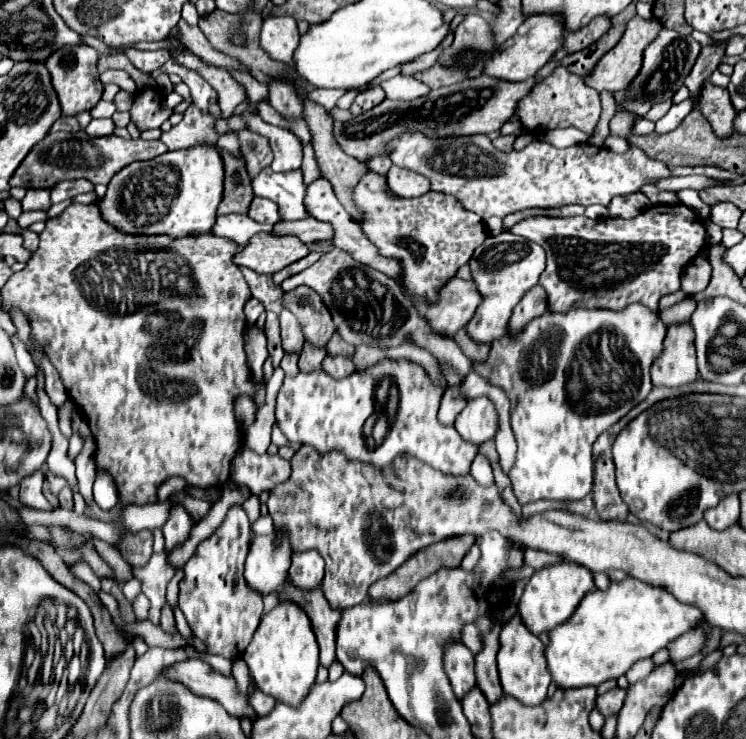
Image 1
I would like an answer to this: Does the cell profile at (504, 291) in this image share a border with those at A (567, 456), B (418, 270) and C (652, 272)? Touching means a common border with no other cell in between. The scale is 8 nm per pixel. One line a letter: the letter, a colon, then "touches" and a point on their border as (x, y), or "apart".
A: touches (498, 338)
B: touches (481, 243)
C: touches (537, 244)

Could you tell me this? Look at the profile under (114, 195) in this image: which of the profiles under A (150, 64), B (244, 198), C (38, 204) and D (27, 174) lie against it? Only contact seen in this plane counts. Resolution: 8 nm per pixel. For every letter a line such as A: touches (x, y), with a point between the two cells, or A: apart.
A: apart
B: touches (223, 181)
C: apart
D: touches (137, 161)

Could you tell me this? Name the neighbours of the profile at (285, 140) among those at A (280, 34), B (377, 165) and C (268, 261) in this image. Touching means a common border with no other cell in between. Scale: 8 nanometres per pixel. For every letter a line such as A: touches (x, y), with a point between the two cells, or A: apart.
A: apart
B: apart
C: apart

